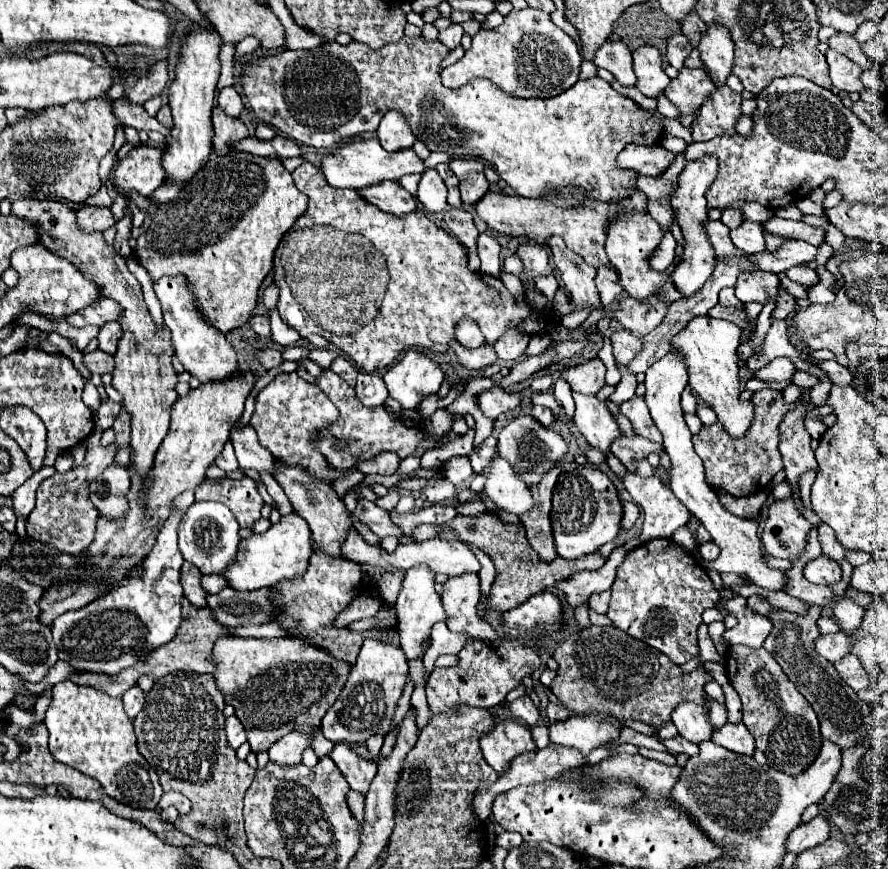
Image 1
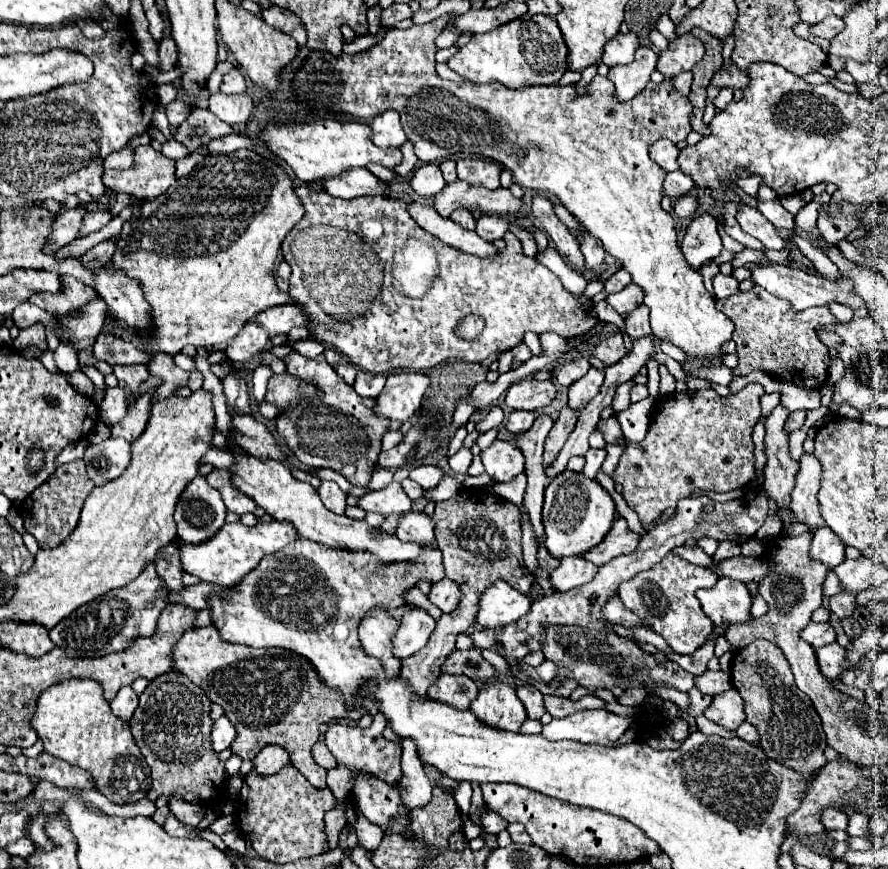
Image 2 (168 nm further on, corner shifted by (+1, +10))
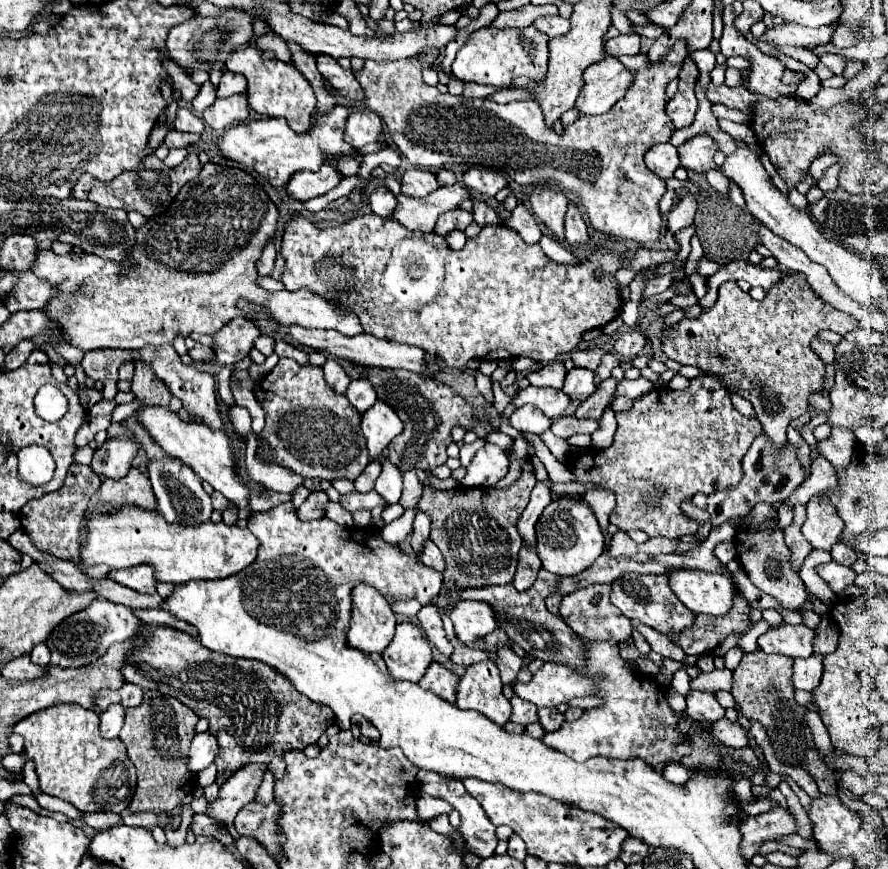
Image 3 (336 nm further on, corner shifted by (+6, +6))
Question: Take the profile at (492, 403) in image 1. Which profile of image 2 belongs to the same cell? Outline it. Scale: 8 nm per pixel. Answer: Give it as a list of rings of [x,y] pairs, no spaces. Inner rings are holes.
[[[521,379],[521,383],[515,383],[509,387],[505,403],[511,409],[529,409],[539,411],[553,403],[557,395],[557,387],[553,381],[537,381],[537,379]]]

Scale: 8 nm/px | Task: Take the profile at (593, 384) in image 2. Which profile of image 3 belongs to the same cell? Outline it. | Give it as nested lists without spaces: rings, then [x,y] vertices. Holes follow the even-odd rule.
[[[574,367],[574,369],[568,371],[568,379],[564,381],[564,389],[562,391],[574,401],[584,401],[588,395],[592,395],[596,391],[594,377],[596,377],[594,371]]]

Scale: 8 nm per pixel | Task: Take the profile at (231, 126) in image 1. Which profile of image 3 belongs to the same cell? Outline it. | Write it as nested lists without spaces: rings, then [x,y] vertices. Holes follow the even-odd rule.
[[[246,93],[232,95],[228,99],[216,99],[204,113],[202,119],[206,125],[210,125],[216,131],[226,131],[230,127],[236,127],[244,123],[250,115],[248,109],[248,97]]]

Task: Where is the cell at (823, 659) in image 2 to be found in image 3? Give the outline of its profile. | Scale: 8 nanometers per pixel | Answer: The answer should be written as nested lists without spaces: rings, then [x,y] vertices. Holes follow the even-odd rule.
[[[810,655],[806,659],[794,659],[794,687],[814,691],[822,679],[822,655]]]

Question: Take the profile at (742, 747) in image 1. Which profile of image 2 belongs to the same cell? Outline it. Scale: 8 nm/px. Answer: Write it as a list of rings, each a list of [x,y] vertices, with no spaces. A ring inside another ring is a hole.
[[[729,689],[725,693],[715,695],[705,711],[705,717],[717,725],[723,725],[729,731],[735,731],[745,721],[743,699],[737,689]]]

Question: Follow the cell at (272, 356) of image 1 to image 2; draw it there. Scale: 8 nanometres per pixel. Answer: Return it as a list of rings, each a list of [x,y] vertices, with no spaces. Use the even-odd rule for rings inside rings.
[[[249,321],[249,323],[245,323],[245,327],[241,329],[241,335],[237,335],[237,339],[233,339],[233,341],[227,345],[225,355],[227,355],[227,359],[229,359],[231,363],[237,363],[237,365],[239,365],[239,363],[245,363],[245,361],[249,361],[251,357],[259,355],[259,353],[265,349],[267,341],[269,341],[267,331],[265,331],[259,323]]]

